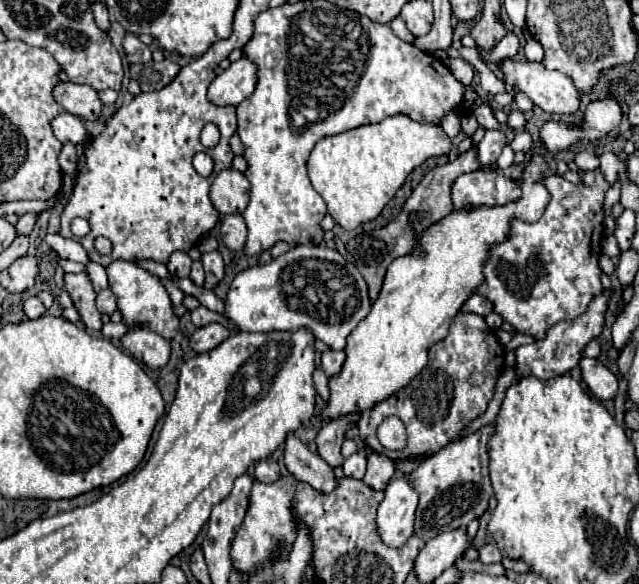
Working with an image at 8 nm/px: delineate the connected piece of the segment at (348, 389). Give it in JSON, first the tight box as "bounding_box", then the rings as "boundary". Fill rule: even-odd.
{"bounding_box":[321,157,549,423],"boundary":[[[533,157],[523,173],[523,179],[519,181],[523,187],[523,199],[509,203],[505,207],[479,207],[473,211],[453,211],[445,219],[429,225],[423,231],[421,237],[421,249],[425,257],[419,257],[417,251],[411,251],[405,257],[395,259],[385,275],[381,293],[377,301],[371,307],[371,313],[359,323],[359,327],[351,333],[351,339],[347,339],[345,347],[345,363],[343,369],[329,377],[329,399],[325,401],[325,407],[321,409],[321,421],[331,423],[345,415],[361,415],[369,409],[373,409],[377,403],[385,401],[387,397],[395,395],[399,389],[407,387],[415,375],[427,365],[427,351],[441,339],[445,339],[449,325],[453,317],[459,313],[459,307],[467,301],[469,295],[473,295],[473,289],[483,281],[481,265],[487,259],[487,249],[491,243],[503,241],[505,233],[509,229],[509,221],[513,217],[521,217],[527,221],[535,221],[545,211],[545,205],[549,203],[547,189],[541,185],[541,177],[545,171],[545,163],[539,157]]]}

